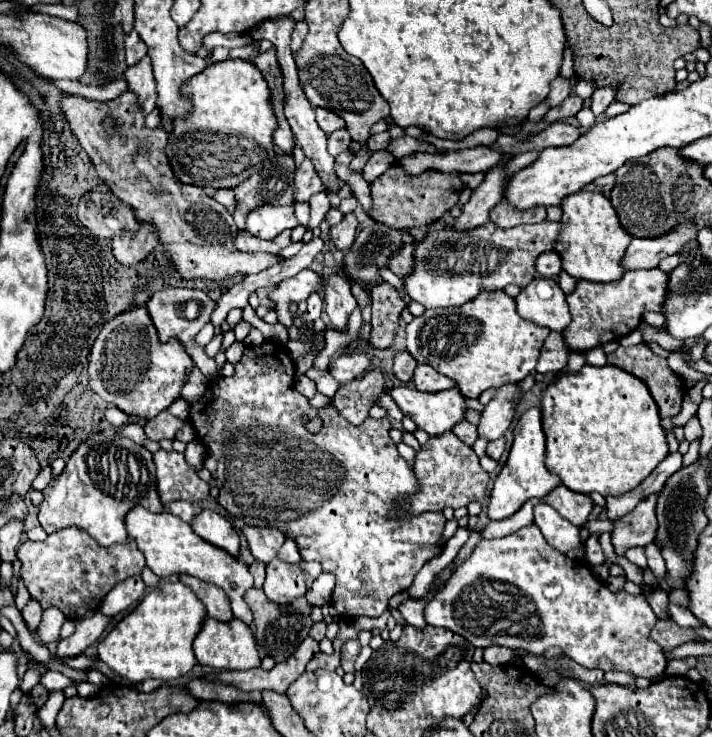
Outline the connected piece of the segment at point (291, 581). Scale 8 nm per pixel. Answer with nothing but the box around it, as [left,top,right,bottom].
[262,557,306,603]

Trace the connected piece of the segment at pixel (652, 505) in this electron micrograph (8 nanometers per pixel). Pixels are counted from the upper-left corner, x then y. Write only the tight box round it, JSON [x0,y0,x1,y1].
[612,493,658,555]

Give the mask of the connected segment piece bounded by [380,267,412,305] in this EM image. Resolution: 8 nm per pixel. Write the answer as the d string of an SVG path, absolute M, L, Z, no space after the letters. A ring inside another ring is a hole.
M383 267L380 269L380 276L382 279L391 285L393 285L398 291L399 295L402 297L406 305L409 305L412 301L406 293L403 291L403 281L398 276L396 276L390 269L387 267Z

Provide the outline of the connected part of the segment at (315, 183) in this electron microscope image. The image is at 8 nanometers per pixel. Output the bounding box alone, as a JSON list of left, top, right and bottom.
[296,157,326,201]

